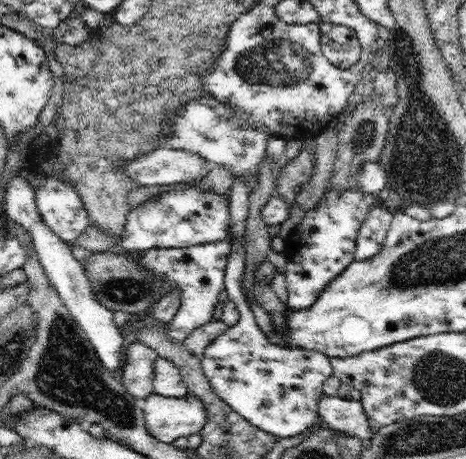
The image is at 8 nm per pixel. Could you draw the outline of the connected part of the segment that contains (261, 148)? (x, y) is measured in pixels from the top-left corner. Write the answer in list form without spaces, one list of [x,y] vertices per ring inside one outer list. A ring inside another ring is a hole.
[[[208,92],[198,100],[190,100],[188,104],[176,114],[173,132],[164,138],[162,146],[172,146],[174,149],[191,150],[202,158],[220,164],[233,172],[234,178],[247,179],[252,192],[257,185],[259,166],[266,154],[266,144],[271,136],[260,127],[252,125],[238,125],[234,123],[236,109],[216,101]]]

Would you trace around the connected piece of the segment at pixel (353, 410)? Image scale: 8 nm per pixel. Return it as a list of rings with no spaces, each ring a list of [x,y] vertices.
[[[322,394],[318,400],[318,417],[330,426],[330,430],[346,433],[361,442],[373,437],[360,401]]]

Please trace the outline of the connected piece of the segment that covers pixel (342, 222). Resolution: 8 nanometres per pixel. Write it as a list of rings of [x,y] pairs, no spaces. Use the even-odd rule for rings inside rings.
[[[328,188],[319,204],[307,210],[284,239],[281,254],[286,257],[287,306],[291,310],[310,308],[328,283],[355,260],[357,236],[369,211],[368,205],[360,190]]]

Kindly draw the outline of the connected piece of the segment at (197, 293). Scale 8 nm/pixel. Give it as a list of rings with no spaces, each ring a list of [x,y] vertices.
[[[228,233],[222,240],[216,242],[207,242],[203,245],[186,246],[186,248],[163,248],[163,249],[148,249],[134,254],[138,259],[139,264],[147,268],[158,284],[160,295],[166,290],[177,288],[180,293],[180,308],[176,316],[172,318],[170,323],[166,323],[166,335],[168,339],[174,343],[184,343],[184,340],[196,330],[196,328],[211,322],[215,315],[218,314],[218,295],[224,287],[224,270],[228,264],[228,256],[232,248],[232,237]]]

